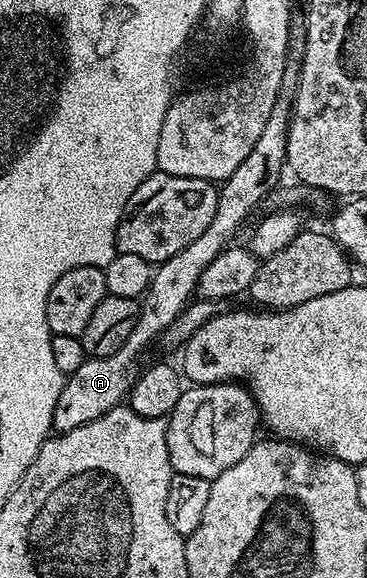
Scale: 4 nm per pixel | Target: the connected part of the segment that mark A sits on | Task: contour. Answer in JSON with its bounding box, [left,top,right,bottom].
[52,60,300,434]

